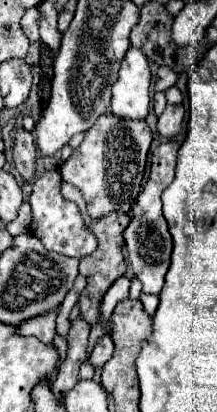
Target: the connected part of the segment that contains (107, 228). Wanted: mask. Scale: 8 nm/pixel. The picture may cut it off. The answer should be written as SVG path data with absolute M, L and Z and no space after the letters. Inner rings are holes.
M63 183L61 185L61 191L63 191L63 197L77 203L79 211L81 211L81 217L85 221L85 227L97 235L99 239L99 247L89 255L89 257L83 257L81 259L81 265L79 265L79 273L87 277L87 287L83 289L81 293L81 299L79 299L79 307L81 307L81 317L93 327L97 323L101 323L101 301L103 301L103 295L107 293L107 289L119 279L125 275L125 257L123 257L123 229L129 225L129 215L125 213L111 213L99 221L91 219L85 211L85 201L81 197L81 191L69 183Z

